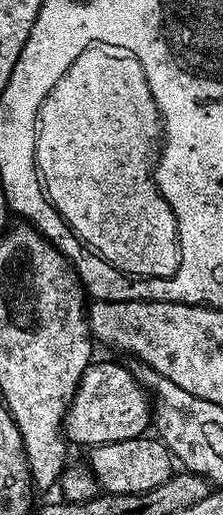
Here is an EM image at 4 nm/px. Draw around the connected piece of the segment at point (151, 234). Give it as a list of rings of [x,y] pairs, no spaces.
[[[106,44],[103,46],[93,46],[91,48],[85,48],[82,54],[78,54],[78,58],[73,64],[66,70],[66,74],[62,74],[62,78],[58,78],[56,85],[50,90],[50,94],[44,96],[44,101],[40,103],[40,114],[38,117],[38,123],[36,125],[36,170],[40,173],[40,179],[44,185],[44,191],[48,194],[48,201],[54,205],[58,210],[58,214],[64,219],[64,223],[88,245],[92,251],[97,252],[98,255],[104,257],[104,261],[110,262],[118,270],[128,273],[129,276],[135,276],[137,278],[151,278],[153,280],[166,280],[169,276],[172,276],[180,265],[180,235],[178,234],[178,226],[176,225],[176,219],[172,213],[172,208],[166,202],[166,198],[162,198],[162,194],[156,189],[156,181],[154,179],[154,157],[158,152],[158,145],[162,140],[162,121],[160,118],[160,111],[158,106],[154,102],[152,97],[152,91],[148,85],[148,79],[144,73],[144,67],[138,62],[138,58],[131,52],[126,51],[125,48],[117,48],[114,44]]]

